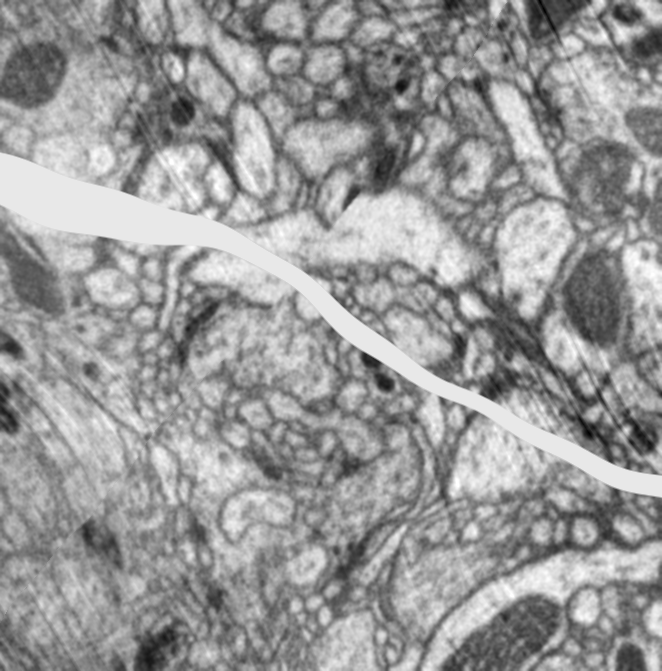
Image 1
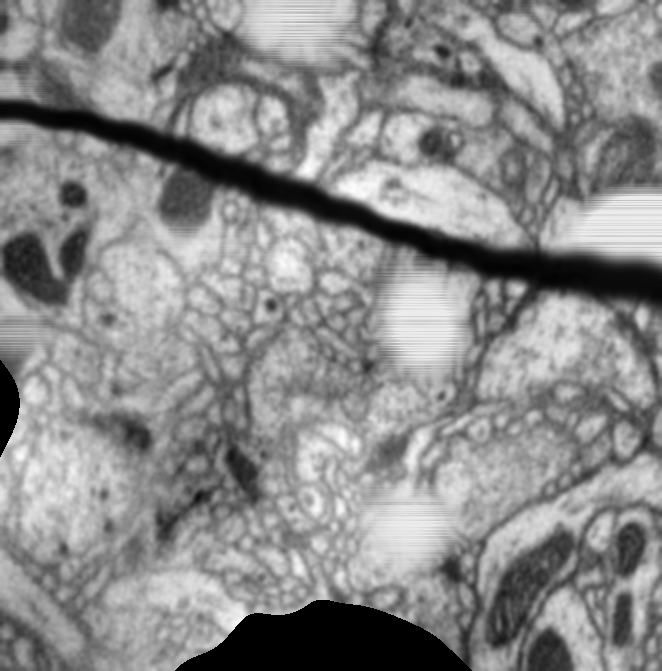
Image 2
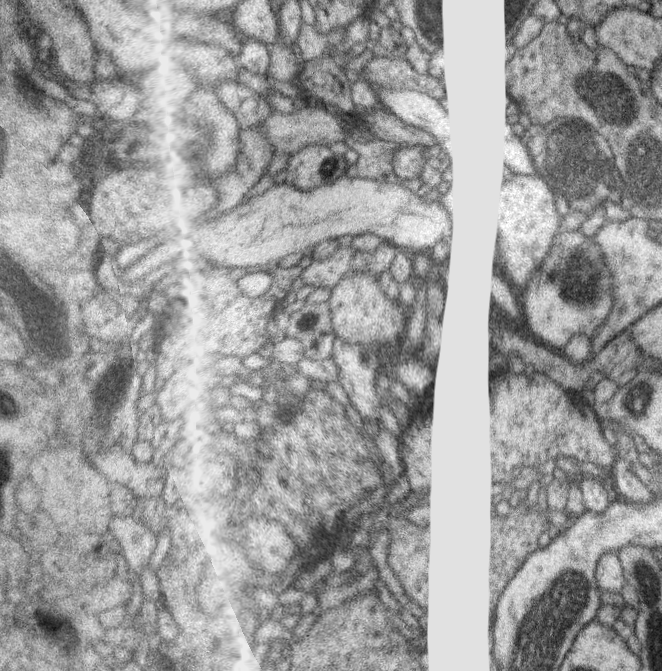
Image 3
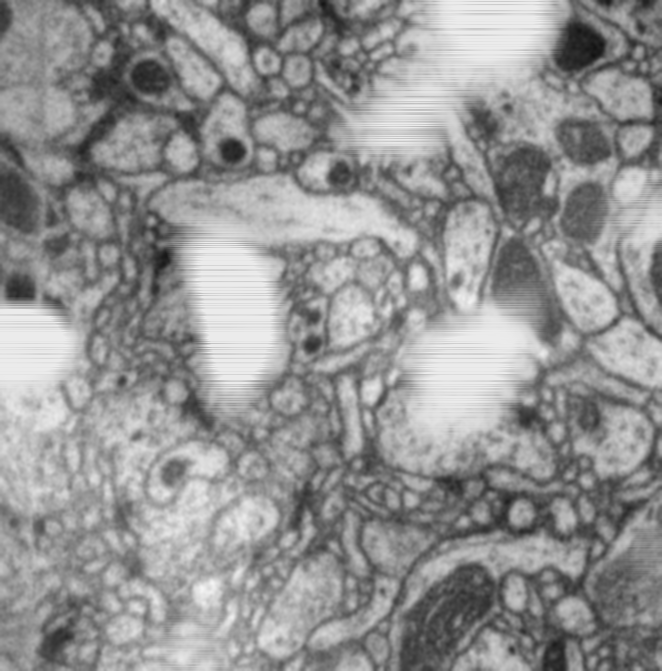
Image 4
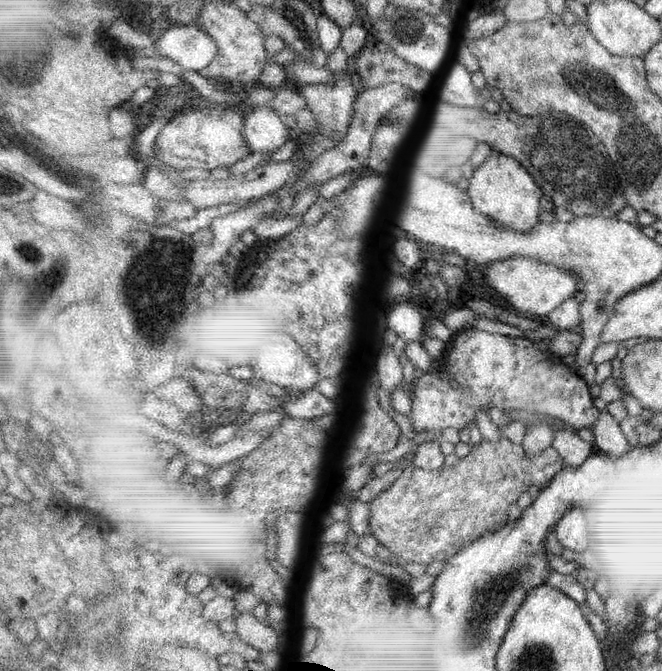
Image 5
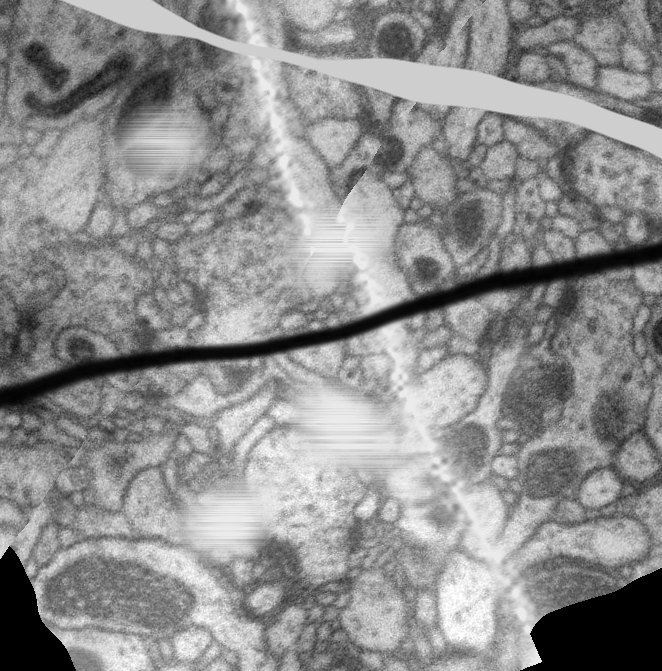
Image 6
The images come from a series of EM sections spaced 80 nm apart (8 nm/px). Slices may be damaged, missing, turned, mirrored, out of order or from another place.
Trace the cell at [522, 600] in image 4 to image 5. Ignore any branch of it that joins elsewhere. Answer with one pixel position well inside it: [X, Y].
[573, 530]

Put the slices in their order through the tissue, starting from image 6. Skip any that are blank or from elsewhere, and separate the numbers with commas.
6, 4, 1, 3, 2, 5

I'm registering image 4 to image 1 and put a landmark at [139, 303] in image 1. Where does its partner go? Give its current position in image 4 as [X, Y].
[110, 229]

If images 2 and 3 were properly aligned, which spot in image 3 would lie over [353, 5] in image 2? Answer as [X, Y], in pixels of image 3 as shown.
[265, 49]

